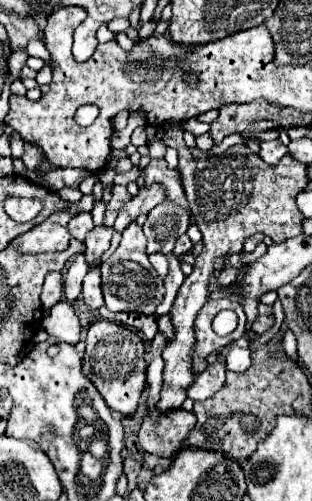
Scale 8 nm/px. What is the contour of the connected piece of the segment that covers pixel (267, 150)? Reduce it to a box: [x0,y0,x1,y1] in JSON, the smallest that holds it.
[260,141,286,165]

